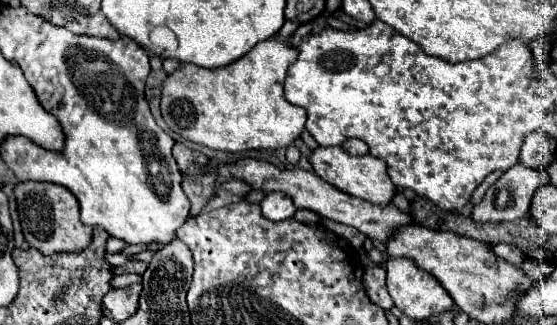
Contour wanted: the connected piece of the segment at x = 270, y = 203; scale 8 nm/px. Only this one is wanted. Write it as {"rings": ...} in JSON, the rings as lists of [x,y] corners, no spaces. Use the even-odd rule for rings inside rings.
{"rings":[[[274,192],[274,194],[264,196],[264,200],[260,202],[260,208],[262,208],[262,216],[270,218],[274,222],[292,218],[296,212],[296,208],[292,206],[292,200],[286,198],[282,192]]]}

